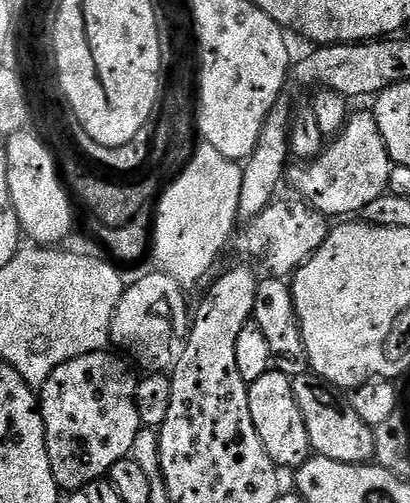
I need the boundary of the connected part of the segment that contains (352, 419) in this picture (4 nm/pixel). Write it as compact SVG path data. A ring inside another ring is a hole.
M312 373L294 376L292 380L292 391L307 425L310 450L320 458L343 464L372 462L376 456L374 428L360 420L344 394Z

